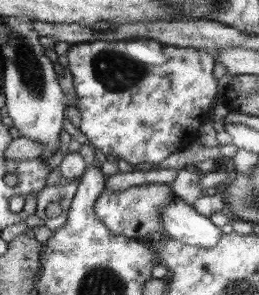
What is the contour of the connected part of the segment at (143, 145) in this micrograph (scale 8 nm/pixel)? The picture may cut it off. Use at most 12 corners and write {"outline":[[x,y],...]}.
{"outline":[[151,39],[66,54],[93,148],[131,166],[189,144],[214,55]]}

